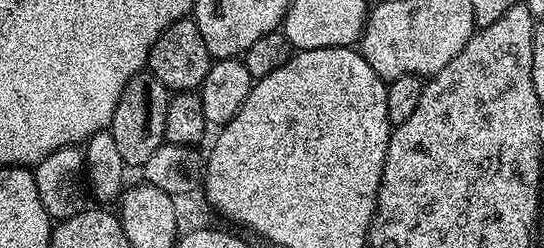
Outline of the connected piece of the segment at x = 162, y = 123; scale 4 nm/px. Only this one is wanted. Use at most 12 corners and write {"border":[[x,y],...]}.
{"border":[[145,69],[131,79],[110,130],[129,167],[166,142],[170,92]]}

